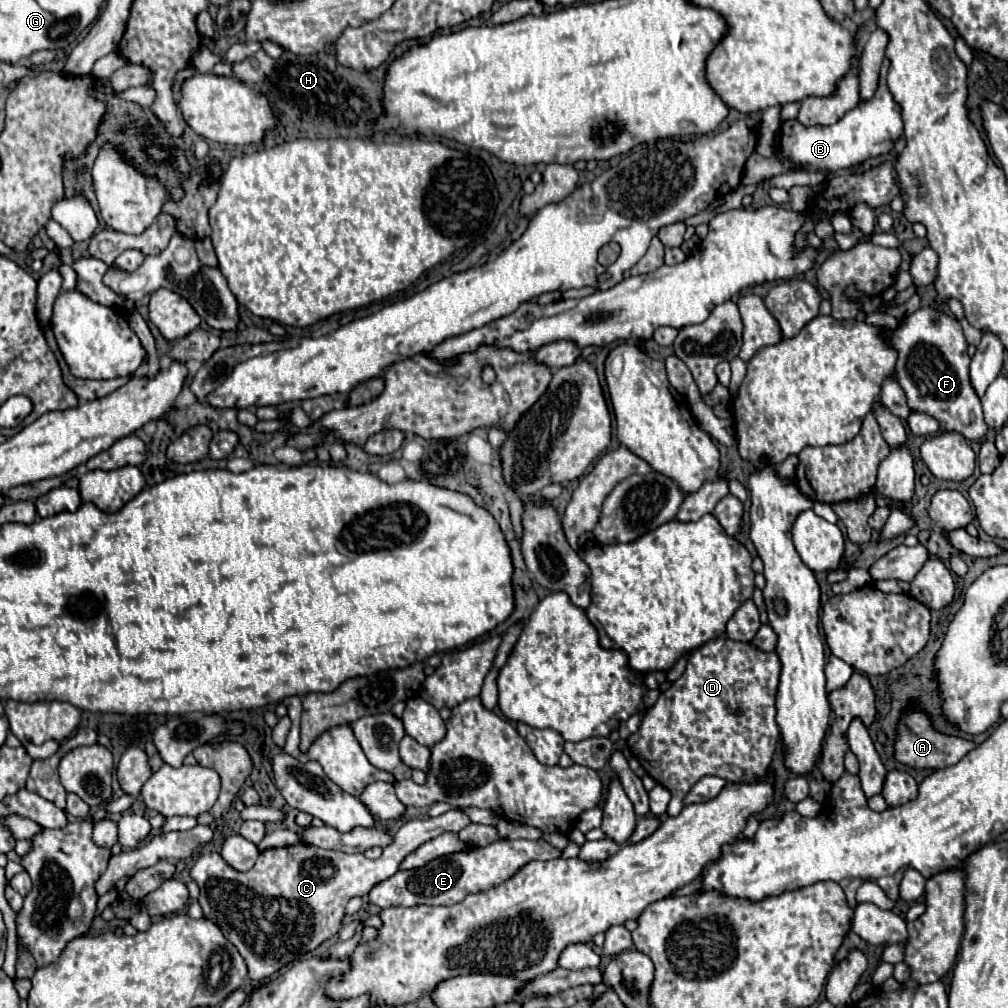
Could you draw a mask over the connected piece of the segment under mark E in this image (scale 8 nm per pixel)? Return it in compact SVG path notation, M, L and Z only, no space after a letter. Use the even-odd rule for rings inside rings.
M501 840L485 848L473 848L471 852L457 852L451 856L437 858L423 868L397 870L391 878L371 888L369 900L377 904L379 908L417 906L417 904L453 906L461 902L467 894L477 894L493 886L499 886L531 860L551 860L551 858L559 858L559 854L561 852L553 848L551 844L547 844L545 840L535 840L535 842L533 840Z

